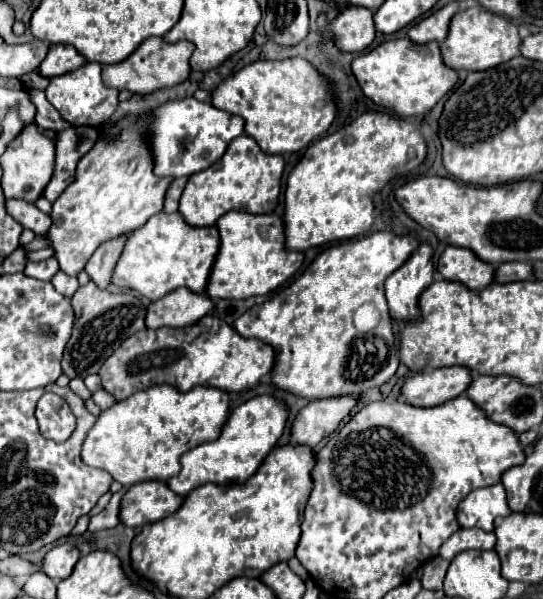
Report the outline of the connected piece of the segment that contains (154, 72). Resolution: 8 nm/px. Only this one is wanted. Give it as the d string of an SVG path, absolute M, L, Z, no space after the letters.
M149 38L123 62L111 64L111 66L105 64L103 66L103 82L109 88L129 90L133 94L151 94L161 88L177 86L189 78L189 72L191 72L189 58L191 58L193 50L195 50L195 44L191 44L187 40L169 44L163 38Z

